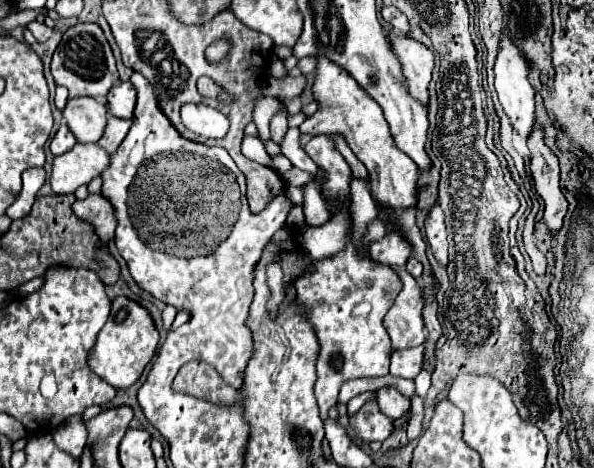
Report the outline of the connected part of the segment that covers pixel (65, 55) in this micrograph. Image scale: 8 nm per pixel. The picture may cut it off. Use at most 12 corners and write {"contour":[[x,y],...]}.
{"contour":[[76,24],[52,56],[70,98],[102,98],[118,80],[98,24]]}

